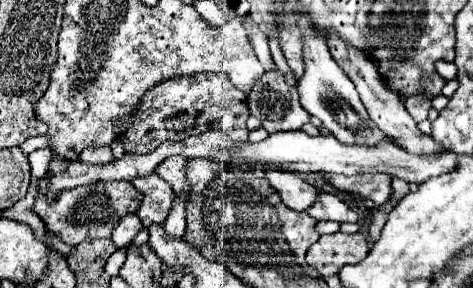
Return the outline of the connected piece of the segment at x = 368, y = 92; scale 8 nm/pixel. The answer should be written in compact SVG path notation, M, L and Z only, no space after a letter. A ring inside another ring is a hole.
M329 38L327 40L329 44L329 50L331 50L331 56L335 58L335 62L341 66L341 70L349 76L349 80L355 84L359 96L361 96L361 102L365 104L371 120L377 124L379 130L383 130L387 136L391 136L399 146L403 146L405 150L409 152L439 152L443 150L443 146L439 142L435 142L431 136L425 136L419 132L415 120L407 114L403 102L399 100L399 96L389 90L383 80L379 80L379 72L375 68L375 64L371 64L371 60L367 60L357 48L349 46L349 44L343 44L343 40L339 38Z

